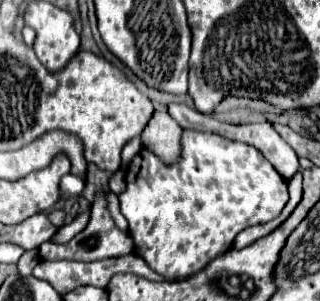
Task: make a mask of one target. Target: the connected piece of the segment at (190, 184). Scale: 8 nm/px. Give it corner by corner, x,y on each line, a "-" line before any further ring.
184,130
184,158
172,166
162,164
152,152
140,150
126,170
126,190
120,194
122,214
126,216
134,250
146,264
164,278
182,280
202,270
214,256
232,248
234,238
248,226
276,218
288,202
286,180
254,148
232,142
210,132

